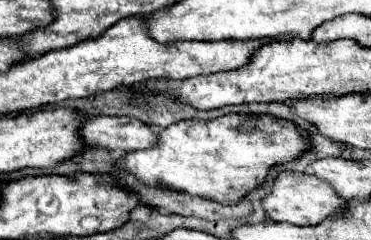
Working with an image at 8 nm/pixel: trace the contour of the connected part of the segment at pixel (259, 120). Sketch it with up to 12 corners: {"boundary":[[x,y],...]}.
{"boundary":[[190,119],[118,167],[230,205],[310,141],[292,121]]}

